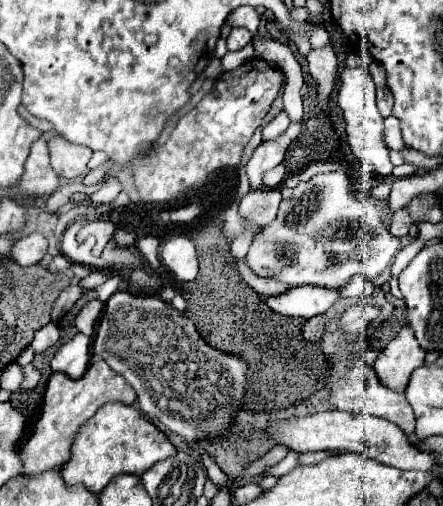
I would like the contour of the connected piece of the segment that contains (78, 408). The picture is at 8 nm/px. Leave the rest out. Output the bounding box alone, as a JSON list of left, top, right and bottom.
[24,360,136,474]

